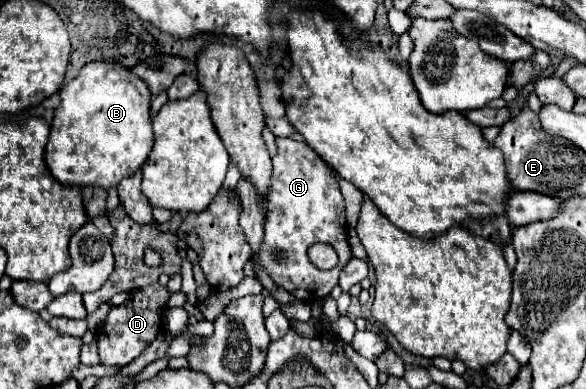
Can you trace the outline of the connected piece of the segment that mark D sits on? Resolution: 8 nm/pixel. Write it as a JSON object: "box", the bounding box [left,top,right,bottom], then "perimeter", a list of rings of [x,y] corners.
{"box":[98,282,170,366],"perimeter":[[[154,282],[146,290],[136,290],[134,296],[124,304],[114,306],[98,332],[100,362],[106,366],[126,366],[136,356],[140,356],[160,332],[160,312],[166,308],[168,298],[170,298],[168,286]]]}

